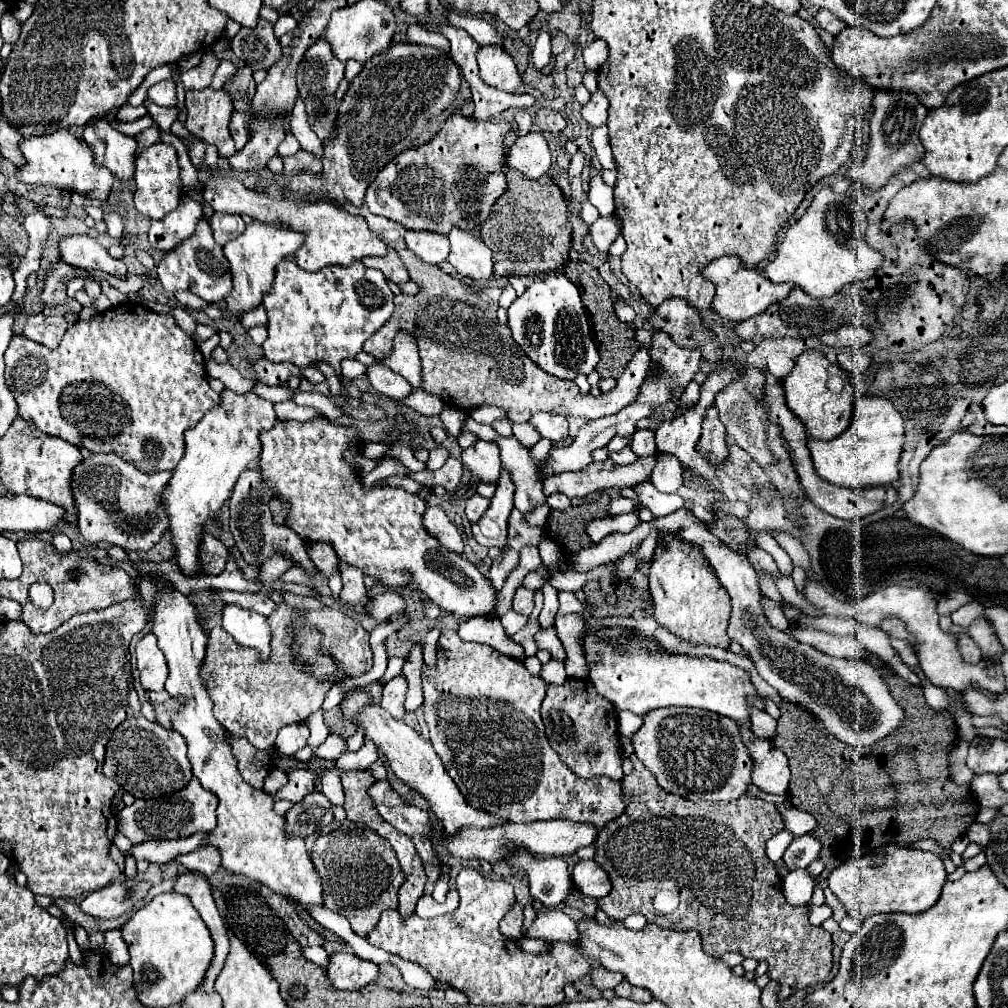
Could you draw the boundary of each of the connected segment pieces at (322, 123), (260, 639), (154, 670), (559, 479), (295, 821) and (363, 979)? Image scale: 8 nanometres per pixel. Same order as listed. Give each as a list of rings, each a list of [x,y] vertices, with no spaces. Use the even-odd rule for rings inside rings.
[[[319,38],[315,44],[311,44],[311,48],[305,52],[303,60],[299,62],[297,68],[297,86],[299,86],[299,94],[303,96],[305,104],[307,104],[307,114],[309,114],[309,124],[313,128],[313,132],[321,138],[333,138],[335,136],[335,118],[337,118],[337,102],[333,98],[341,78],[345,72],[345,64],[333,56],[331,44],[323,38]]]
[[[227,604],[223,608],[223,628],[235,638],[237,644],[257,648],[263,656],[269,654],[271,636],[265,616],[235,604]]]
[[[145,634],[137,642],[137,668],[145,690],[161,692],[165,688],[169,668],[163,652],[157,646],[157,638],[153,634]]]
[[[655,452],[647,458],[639,458],[637,462],[629,464],[629,466],[619,466],[619,464],[613,464],[611,458],[607,458],[605,462],[599,462],[599,464],[589,464],[587,468],[583,470],[577,470],[577,472],[561,472],[561,474],[555,474],[555,476],[549,476],[545,480],[545,486],[543,486],[543,492],[545,496],[553,494],[553,492],[563,492],[565,496],[569,498],[583,498],[591,492],[597,492],[597,490],[607,490],[607,488],[625,488],[625,486],[631,486],[631,484],[637,484],[637,482],[645,482],[651,478],[651,472],[659,460],[661,454],[667,454],[667,452]]]
[[[311,792],[301,802],[293,804],[293,808],[285,814],[285,820],[287,820],[287,832],[305,838],[323,828],[325,824],[333,822],[331,802],[323,794]]]
[[[335,952],[329,954],[325,972],[333,988],[353,992],[365,988],[367,984],[373,984],[379,976],[379,966],[347,952]]]

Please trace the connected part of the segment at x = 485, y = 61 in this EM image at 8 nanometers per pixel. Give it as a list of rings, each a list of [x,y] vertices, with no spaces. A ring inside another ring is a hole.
[[[481,46],[477,52],[481,80],[503,92],[523,92],[519,72],[515,72],[513,58],[503,46]]]

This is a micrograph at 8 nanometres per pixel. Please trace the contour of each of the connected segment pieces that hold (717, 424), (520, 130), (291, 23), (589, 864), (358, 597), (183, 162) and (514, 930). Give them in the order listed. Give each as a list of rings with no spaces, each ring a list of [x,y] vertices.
[[[715,406],[707,408],[705,420],[703,420],[703,432],[701,432],[697,450],[709,452],[707,458],[711,460],[711,464],[719,464],[727,456],[727,448],[725,448],[725,428],[723,428],[719,416],[717,416],[717,408]]]
[[[519,110],[519,114],[515,116],[515,124],[517,124],[515,134],[521,136],[521,134],[527,134],[527,132],[531,130],[531,126],[533,126],[533,118],[529,116],[527,110]]]
[[[283,14],[283,16],[279,16],[279,20],[275,22],[275,36],[281,38],[285,32],[291,32],[295,26],[297,26],[295,18],[289,16],[289,14]]]
[[[579,860],[571,874],[575,886],[593,898],[603,898],[611,892],[611,880],[607,872],[595,864],[595,860]]]
[[[341,564],[341,578],[343,578],[343,588],[339,598],[347,604],[347,606],[359,606],[365,610],[365,614],[369,616],[369,604],[371,598],[363,586],[363,572],[357,568],[349,568],[347,564]]]
[[[160,131],[162,142],[171,144],[177,150],[179,156],[178,162],[181,168],[181,179],[185,185],[185,194],[188,194],[192,185],[198,180],[196,168],[191,164],[188,152],[183,143],[173,134]]]
[[[517,902],[517,908],[513,908],[513,912],[501,922],[501,930],[513,938],[521,938],[521,926],[523,926],[523,906],[519,906],[519,902]]]

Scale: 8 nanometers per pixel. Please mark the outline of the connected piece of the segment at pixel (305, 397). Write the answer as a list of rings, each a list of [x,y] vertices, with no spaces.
[[[297,392],[293,402],[299,406],[311,406],[319,410],[323,416],[327,416],[329,420],[341,420],[345,416],[341,406],[337,406],[329,396],[319,394],[319,392]]]

